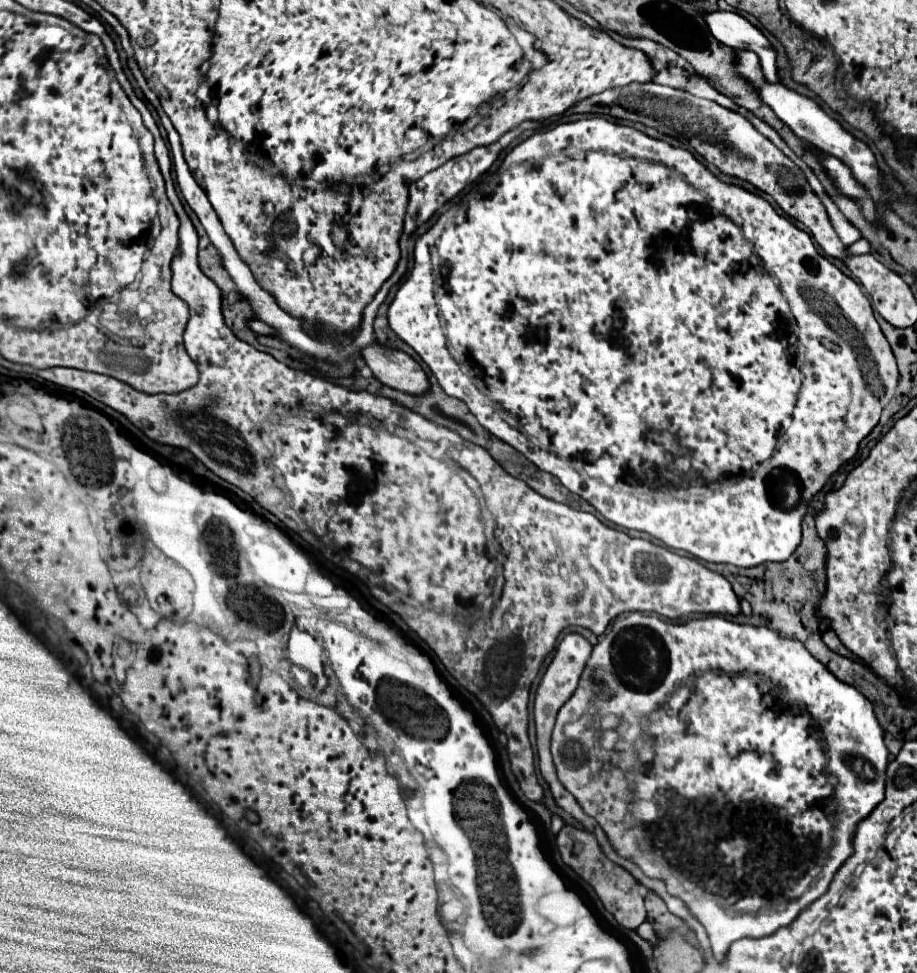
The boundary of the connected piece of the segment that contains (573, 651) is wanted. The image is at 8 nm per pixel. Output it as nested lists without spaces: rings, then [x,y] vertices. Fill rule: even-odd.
[[[569,633],[563,637],[563,641],[559,641],[557,649],[555,649],[555,655],[537,687],[537,695],[535,695],[535,709],[533,709],[533,715],[535,715],[535,729],[537,729],[537,753],[539,753],[539,769],[541,769],[541,775],[543,779],[547,781],[547,785],[551,781],[557,779],[557,775],[553,773],[553,759],[551,759],[551,753],[549,753],[549,741],[551,741],[551,731],[553,731],[553,725],[555,725],[555,717],[557,717],[557,711],[563,707],[563,703],[575,693],[577,689],[577,683],[579,683],[579,675],[589,659],[589,653],[591,653],[591,643],[581,637],[579,633]]]

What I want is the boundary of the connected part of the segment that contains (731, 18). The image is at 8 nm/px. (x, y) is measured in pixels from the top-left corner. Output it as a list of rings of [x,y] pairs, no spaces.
[[[713,11],[713,13],[705,13],[703,21],[707,23],[709,33],[719,43],[731,49],[747,49],[757,53],[767,79],[769,75],[775,73],[777,55],[773,47],[769,47],[769,41],[765,39],[765,35],[759,29],[755,29],[747,19],[743,19],[733,11]]]

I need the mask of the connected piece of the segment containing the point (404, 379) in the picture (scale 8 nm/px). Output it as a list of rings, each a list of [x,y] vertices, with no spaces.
[[[373,341],[365,349],[361,349],[359,355],[371,369],[373,377],[393,389],[405,393],[425,393],[425,389],[429,387],[427,375],[423,373],[421,365],[403,351],[383,347]]]

